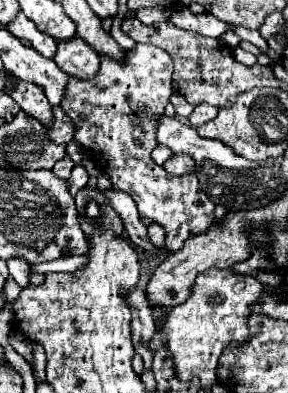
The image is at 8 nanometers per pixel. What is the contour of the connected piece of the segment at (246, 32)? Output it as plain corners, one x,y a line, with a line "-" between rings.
228,26
228,30
234,32
236,36
240,36
242,40
252,42
252,44
262,52
262,54
268,54
268,44
266,44
266,40
260,36
260,32
250,30
250,28
244,28
244,26

